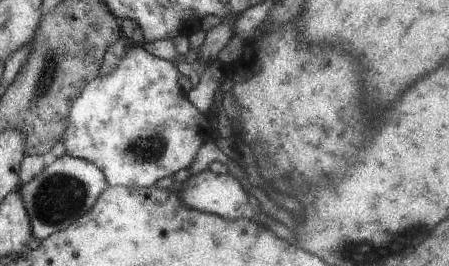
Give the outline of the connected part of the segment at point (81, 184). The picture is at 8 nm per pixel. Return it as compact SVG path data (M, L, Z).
M62 155L45 166L30 182L20 184L16 190L22 198L22 204L30 223L31 238L44 240L53 232L58 232L73 220L84 216L94 204L96 198L108 185L101 170L82 158Z

